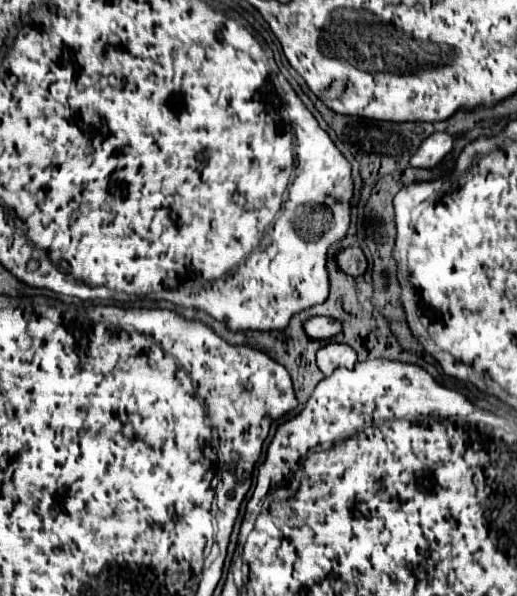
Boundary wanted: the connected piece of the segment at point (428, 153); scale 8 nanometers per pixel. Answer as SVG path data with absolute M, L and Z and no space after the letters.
M435 132L431 134L421 148L417 150L417 154L411 158L411 166L415 168L435 168L449 152L453 150L453 138L447 132Z

